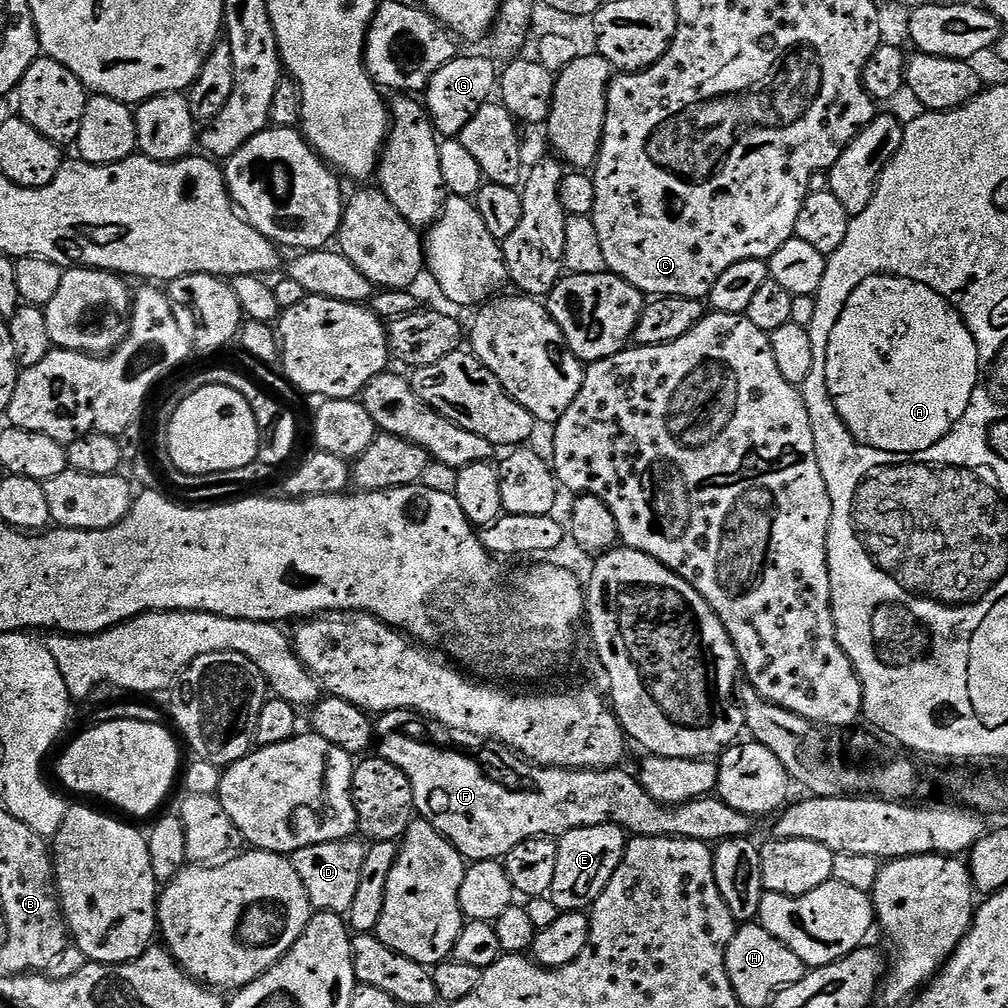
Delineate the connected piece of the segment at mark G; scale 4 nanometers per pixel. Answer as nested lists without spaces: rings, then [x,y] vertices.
[[[473,54],[457,55],[456,59],[446,62],[442,70],[434,74],[422,93],[422,104],[433,128],[441,137],[456,138],[460,131],[474,118],[483,105],[489,103],[491,94],[498,84],[498,68],[495,63],[483,60]]]

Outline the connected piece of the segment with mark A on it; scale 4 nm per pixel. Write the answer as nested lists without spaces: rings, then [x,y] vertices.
[[[871,276],[851,291],[852,304],[848,304],[848,312],[844,312],[844,320],[840,320],[836,336],[826,336],[826,343],[822,348],[823,387],[826,392],[836,392],[836,404],[840,404],[838,412],[844,412],[844,416],[848,416],[848,424],[856,428],[858,438],[872,440],[872,444],[880,444],[880,448],[925,448],[927,444],[932,444],[932,440],[936,440],[936,436],[940,436],[940,432],[944,432],[944,428],[948,428],[948,420],[952,420],[956,412],[967,410],[981,379],[980,351],[972,340],[968,327],[964,325],[964,319],[928,284],[919,284],[916,280],[907,280],[901,276]]]

